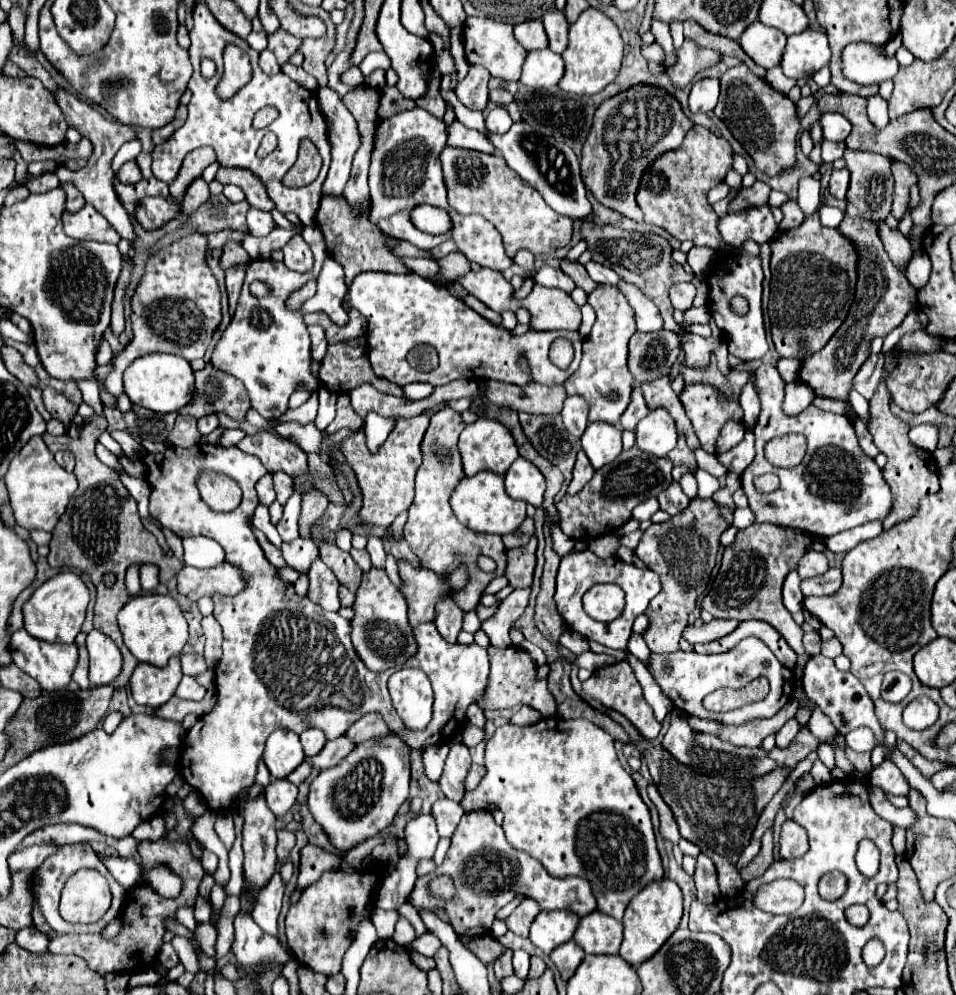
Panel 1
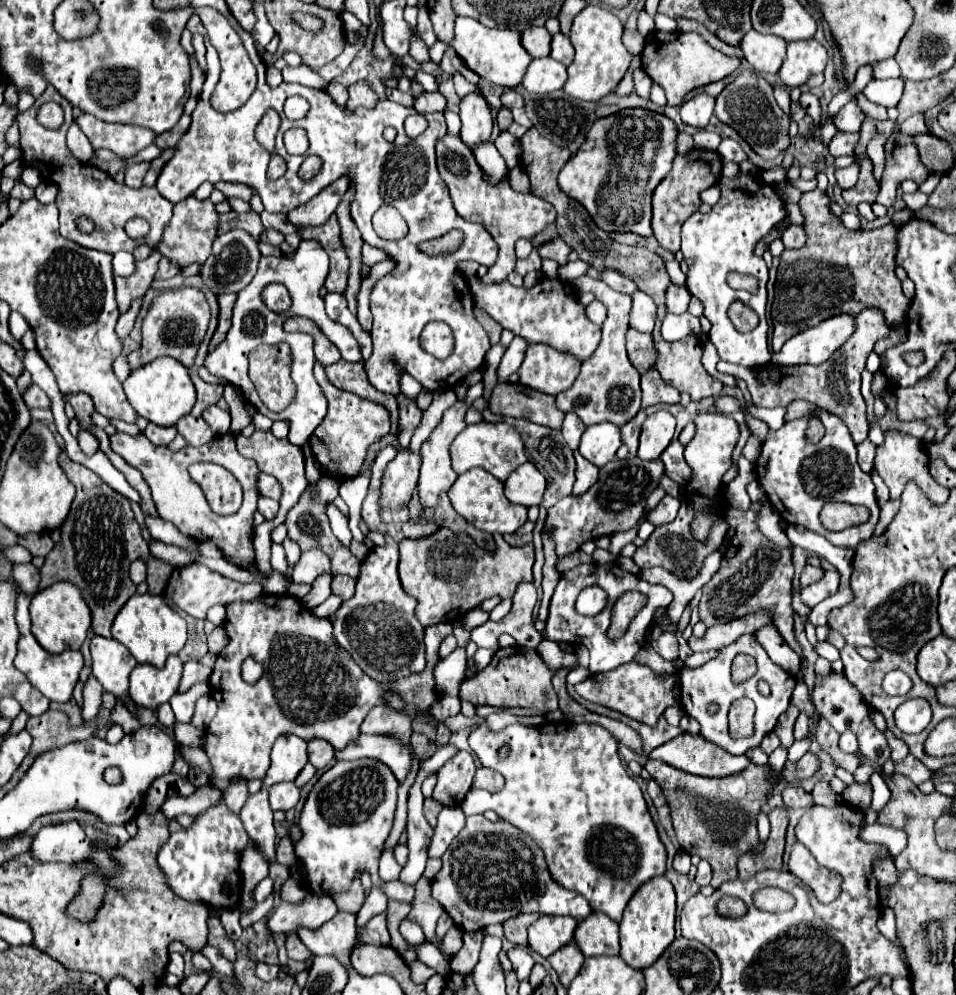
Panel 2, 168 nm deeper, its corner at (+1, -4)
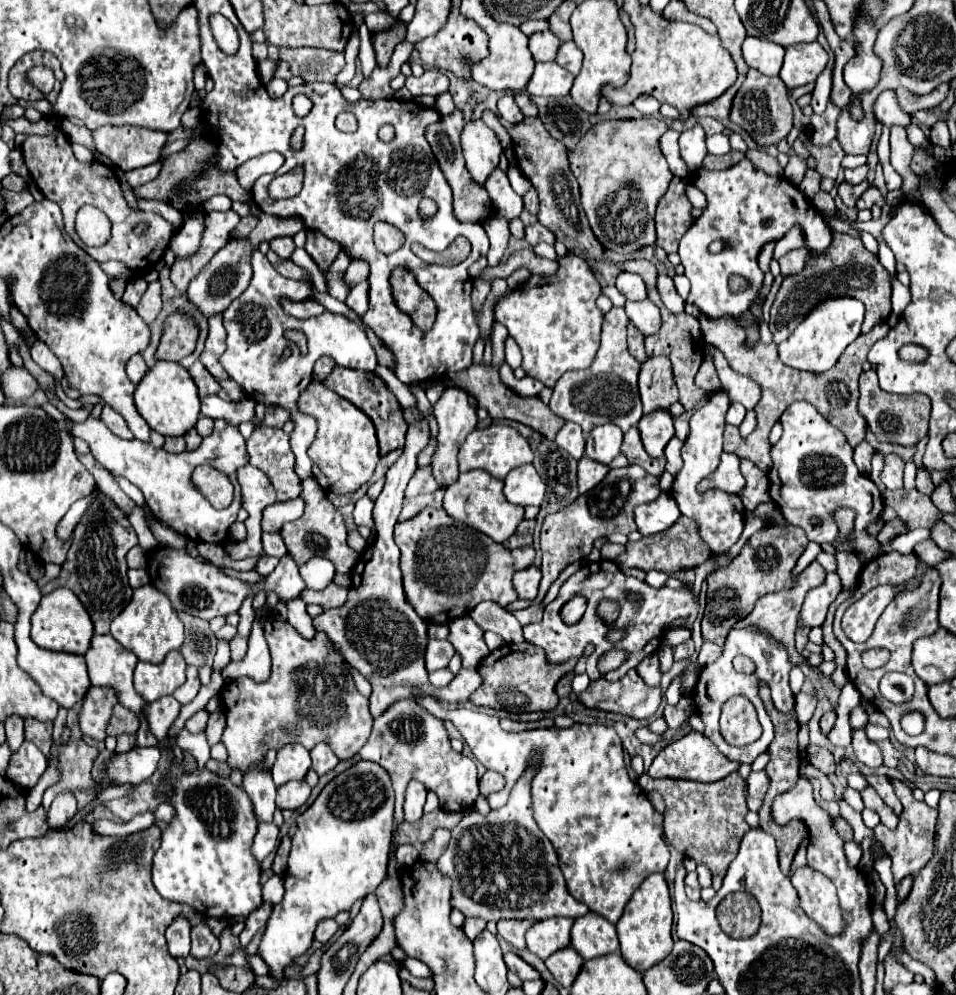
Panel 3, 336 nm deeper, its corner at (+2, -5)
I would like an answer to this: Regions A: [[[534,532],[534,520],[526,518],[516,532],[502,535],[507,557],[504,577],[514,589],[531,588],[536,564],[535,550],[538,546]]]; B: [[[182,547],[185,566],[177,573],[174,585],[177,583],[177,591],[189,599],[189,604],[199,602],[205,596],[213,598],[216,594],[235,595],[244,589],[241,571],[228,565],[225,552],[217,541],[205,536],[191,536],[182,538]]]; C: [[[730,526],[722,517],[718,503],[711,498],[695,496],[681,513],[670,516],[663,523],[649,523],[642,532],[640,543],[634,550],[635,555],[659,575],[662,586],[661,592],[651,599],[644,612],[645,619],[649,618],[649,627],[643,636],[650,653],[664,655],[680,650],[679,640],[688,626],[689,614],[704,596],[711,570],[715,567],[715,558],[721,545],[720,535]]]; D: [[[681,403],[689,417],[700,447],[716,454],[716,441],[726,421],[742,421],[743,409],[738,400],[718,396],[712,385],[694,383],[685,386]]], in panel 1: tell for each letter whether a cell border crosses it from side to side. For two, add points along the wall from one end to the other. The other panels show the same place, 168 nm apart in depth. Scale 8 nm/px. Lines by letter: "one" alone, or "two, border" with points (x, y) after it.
A: two, border (533, 536), (524, 545), (506, 549)
B: two, border (225, 561), (207, 568), (185, 566)
C: one
D: one

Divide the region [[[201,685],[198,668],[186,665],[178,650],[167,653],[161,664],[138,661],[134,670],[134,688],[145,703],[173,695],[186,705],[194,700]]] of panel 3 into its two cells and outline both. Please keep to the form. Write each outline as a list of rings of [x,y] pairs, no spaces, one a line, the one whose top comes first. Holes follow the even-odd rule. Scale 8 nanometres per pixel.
[[[178,650],[167,653],[161,664],[138,661],[134,670],[134,688],[145,703],[173,695],[185,681],[186,662]]]
[[[186,665],[186,681],[176,688],[173,696],[180,704],[189,704],[193,698],[197,696],[199,688],[201,688],[200,676],[198,675],[198,668],[196,666]]]

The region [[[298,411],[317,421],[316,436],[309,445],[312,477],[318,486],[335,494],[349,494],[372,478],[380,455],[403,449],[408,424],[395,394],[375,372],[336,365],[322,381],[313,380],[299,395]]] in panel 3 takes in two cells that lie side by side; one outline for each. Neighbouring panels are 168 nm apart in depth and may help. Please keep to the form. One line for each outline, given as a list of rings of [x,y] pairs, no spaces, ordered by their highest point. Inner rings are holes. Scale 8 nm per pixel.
[[[336,365],[333,371],[323,380],[323,384],[345,398],[356,408],[365,413],[375,426],[376,438],[379,447],[379,455],[388,454],[395,449],[403,449],[406,442],[408,424],[404,418],[399,402],[396,401],[395,394],[383,382],[383,379],[375,372],[345,368]]]
[[[313,380],[299,395],[298,411],[317,421],[316,436],[309,445],[308,456],[312,460],[312,477],[318,486],[335,494],[349,494],[367,484],[380,460],[375,426],[370,418],[351,402],[345,400],[323,384]]]

